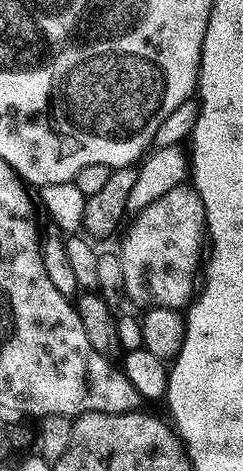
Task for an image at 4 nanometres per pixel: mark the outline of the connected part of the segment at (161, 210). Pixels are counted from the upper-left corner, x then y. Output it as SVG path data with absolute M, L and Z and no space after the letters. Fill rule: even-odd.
M185 184L158 196L148 206L139 207L137 214L140 215L132 223L127 223L124 243L118 246L122 276L126 280L124 293L140 308L161 306L183 311L197 293L198 275L206 254L202 200L191 185Z

